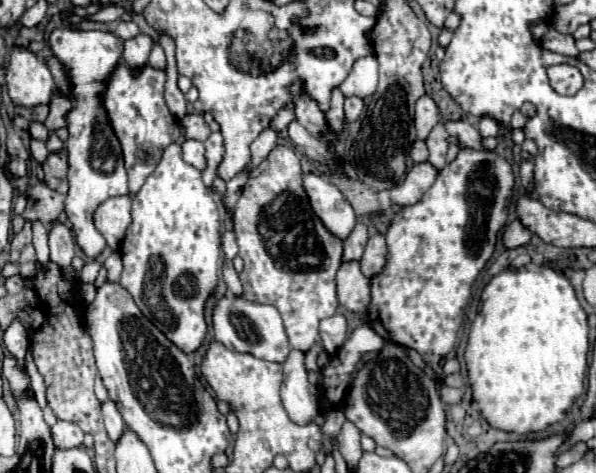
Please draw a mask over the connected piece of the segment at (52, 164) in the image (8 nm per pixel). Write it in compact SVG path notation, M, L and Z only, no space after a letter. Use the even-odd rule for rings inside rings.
M65 149L57 153L49 153L49 157L43 163L43 171L45 171L45 183L51 189L59 193L67 193L67 153Z

